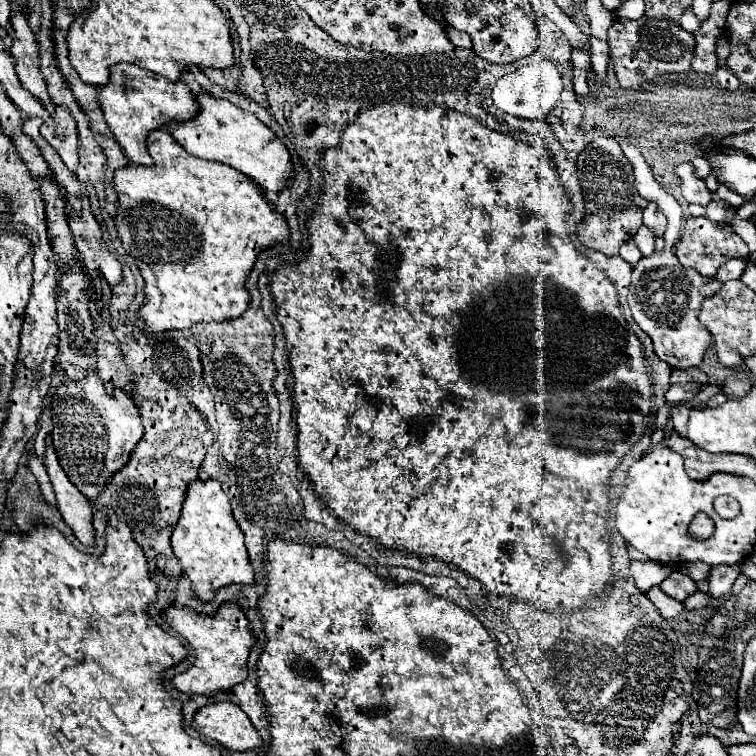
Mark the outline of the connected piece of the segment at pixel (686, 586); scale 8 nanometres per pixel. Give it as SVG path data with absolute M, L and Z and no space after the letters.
M672 572L672 574L660 584L660 588L662 588L670 598L674 598L674 600L678 600L678 602L682 602L682 604L684 604L684 600L686 600L688 596L692 596L694 592L698 592L696 582L694 582L690 576L682 574L682 572Z

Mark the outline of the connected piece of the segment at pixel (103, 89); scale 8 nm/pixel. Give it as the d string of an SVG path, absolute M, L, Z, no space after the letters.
M132 64L112 66L110 84L98 86L98 90L100 90L100 104L104 110L104 118L116 142L122 146L122 150L126 150L126 156L132 164L142 164L142 166L154 164L146 148L146 138L152 130L164 128L170 122L188 122L196 118L200 112L196 94L190 90L190 86L184 80L172 84L164 76Z

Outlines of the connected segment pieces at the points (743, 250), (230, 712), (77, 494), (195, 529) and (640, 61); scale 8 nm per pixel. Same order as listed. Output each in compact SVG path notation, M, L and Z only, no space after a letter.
M690 216L682 228L682 236L680 240L674 244L674 252L680 260L682 266L688 266L688 268L694 268L698 274L702 276L708 276L708 278L714 278L718 268L730 260L730 258L740 258L740 256L746 256L748 254L748 246L746 242L736 234L732 232L728 226L724 228L716 228L716 222L708 220L708 218L694 218Z
M232 702L208 704L194 716L192 726L206 738L216 740L234 752L252 752L262 746L262 738L250 718Z
M46 438L46 440L48 440L48 448L46 448L46 472L48 472L50 482L54 486L60 514L62 514L64 522L72 528L74 536L82 544L94 546L92 506L90 506L88 498L68 480L68 476L60 468L56 452L54 452L54 446L52 446L52 440L50 438Z
M196 480L188 486L186 502L172 534L172 548L184 568L184 576L192 580L202 602L210 602L218 588L230 584L254 584L254 568L250 566L248 550L244 546L244 534L232 516L230 498L216 480Z
M646 16L640 20L614 20L608 30L608 42L610 64L622 88L648 86L652 82L652 74L686 74L690 70L690 60L696 44L694 36L682 30L678 24L668 20L652 20Z

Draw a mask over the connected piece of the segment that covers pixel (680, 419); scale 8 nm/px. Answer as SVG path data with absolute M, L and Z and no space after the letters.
M682 406L672 408L672 422L674 422L674 430L676 430L680 436L688 438L688 430L686 430L686 426L688 426L688 410L682 408Z

